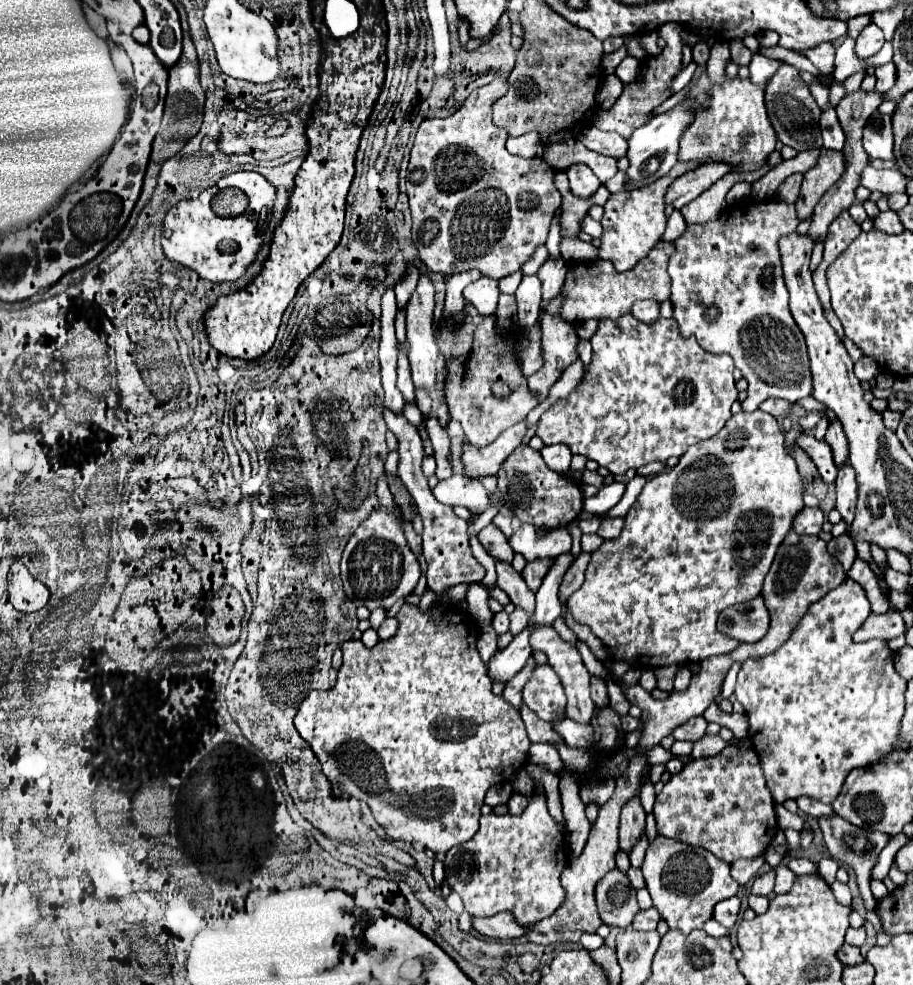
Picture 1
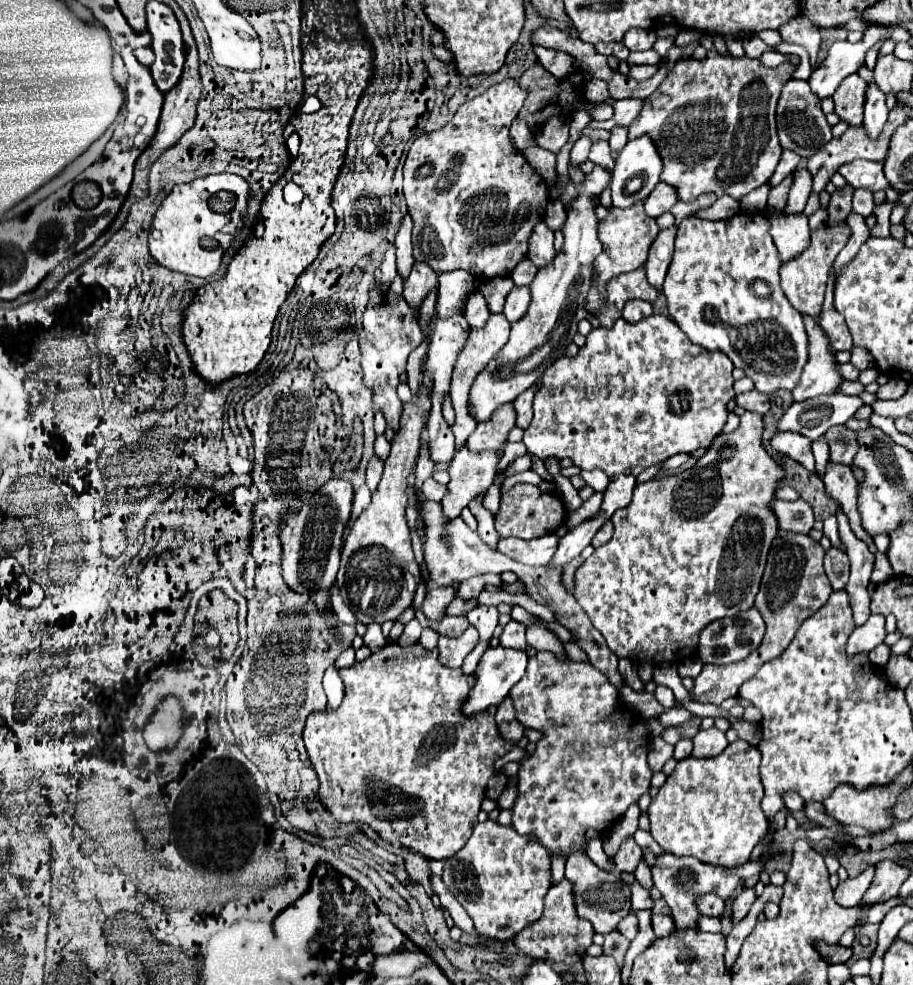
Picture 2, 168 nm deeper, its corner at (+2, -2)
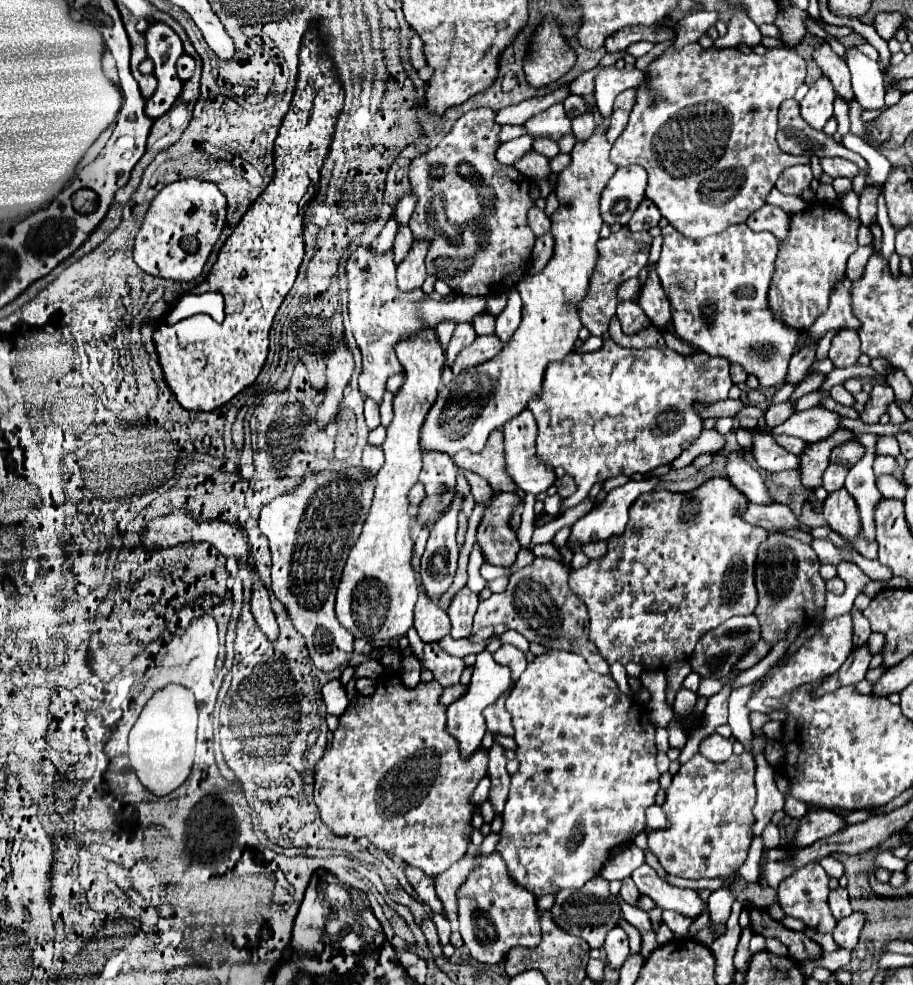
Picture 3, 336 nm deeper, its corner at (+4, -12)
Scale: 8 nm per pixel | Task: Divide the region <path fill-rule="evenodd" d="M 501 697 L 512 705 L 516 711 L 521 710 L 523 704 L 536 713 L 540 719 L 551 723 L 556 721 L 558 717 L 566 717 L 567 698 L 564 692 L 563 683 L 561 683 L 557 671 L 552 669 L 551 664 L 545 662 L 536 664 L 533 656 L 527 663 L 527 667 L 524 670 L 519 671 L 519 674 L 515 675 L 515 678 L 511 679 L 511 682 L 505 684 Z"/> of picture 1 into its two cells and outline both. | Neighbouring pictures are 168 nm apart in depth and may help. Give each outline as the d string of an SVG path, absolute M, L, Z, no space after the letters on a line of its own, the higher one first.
M530 656L527 667L519 671L519 674L516 674L515 678L511 679L511 682L505 684L506 687L504 687L501 697L503 697L509 705L512 705L516 711L520 712L523 706L523 687L528 682L529 676L532 676L533 668L536 665L533 656Z
M545 662L537 664L529 676L528 682L523 687L523 704L536 713L540 719L551 723L558 717L566 717L567 698L564 692L563 683L561 683L557 671L552 669L551 664Z

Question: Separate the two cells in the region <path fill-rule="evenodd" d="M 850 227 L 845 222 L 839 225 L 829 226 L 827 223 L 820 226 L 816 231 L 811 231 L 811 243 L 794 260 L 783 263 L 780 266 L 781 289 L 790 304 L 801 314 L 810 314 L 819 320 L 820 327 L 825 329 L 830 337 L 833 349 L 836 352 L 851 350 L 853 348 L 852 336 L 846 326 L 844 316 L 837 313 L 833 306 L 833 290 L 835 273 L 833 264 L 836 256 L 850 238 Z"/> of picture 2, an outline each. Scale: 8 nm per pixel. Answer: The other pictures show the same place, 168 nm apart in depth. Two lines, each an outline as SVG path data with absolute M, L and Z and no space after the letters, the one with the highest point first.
M845 222L833 226L826 223L816 231L811 231L811 243L804 253L780 266L781 289L799 313L810 314L815 318L820 314L830 269L833 268L836 256L848 242L850 234L850 227Z
M830 269L827 287L824 294L823 305L820 314L817 316L820 327L825 329L830 337L833 349L836 352L851 350L853 348L852 336L850 336L848 326L846 326L844 316L837 313L833 306L833 290L835 283L835 273Z

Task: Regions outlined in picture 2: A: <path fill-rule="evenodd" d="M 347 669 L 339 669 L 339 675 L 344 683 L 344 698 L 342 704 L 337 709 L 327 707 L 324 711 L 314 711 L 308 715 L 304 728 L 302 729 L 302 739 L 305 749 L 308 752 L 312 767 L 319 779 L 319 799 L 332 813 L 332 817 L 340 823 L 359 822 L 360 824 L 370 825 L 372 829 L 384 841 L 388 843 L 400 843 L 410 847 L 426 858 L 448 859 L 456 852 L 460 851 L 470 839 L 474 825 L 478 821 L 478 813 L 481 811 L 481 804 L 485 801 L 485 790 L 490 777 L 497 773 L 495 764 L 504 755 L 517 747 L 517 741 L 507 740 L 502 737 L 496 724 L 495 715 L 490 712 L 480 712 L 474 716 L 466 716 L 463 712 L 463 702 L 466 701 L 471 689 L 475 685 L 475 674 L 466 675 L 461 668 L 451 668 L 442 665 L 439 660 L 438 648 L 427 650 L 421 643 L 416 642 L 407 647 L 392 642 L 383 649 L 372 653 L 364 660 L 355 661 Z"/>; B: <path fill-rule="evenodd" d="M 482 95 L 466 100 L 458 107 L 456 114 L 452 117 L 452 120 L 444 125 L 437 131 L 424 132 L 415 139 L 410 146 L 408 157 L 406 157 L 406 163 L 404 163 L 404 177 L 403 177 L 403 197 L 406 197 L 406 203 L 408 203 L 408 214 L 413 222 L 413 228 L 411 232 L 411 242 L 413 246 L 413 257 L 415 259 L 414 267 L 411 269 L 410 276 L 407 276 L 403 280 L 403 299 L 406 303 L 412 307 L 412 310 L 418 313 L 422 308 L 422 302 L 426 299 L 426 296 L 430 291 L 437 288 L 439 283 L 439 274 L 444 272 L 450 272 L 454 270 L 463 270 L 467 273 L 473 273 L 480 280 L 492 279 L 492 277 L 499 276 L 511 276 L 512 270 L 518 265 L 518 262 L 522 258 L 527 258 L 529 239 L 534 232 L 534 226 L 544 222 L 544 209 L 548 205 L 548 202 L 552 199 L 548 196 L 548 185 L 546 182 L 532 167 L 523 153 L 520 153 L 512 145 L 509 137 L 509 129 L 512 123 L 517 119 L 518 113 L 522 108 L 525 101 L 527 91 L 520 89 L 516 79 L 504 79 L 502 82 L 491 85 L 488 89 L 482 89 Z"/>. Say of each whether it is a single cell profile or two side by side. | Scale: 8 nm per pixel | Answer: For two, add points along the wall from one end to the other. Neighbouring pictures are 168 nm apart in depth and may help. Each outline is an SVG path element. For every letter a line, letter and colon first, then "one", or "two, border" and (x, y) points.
A: one
B: two, border (415, 262), (424, 262), (438, 274)

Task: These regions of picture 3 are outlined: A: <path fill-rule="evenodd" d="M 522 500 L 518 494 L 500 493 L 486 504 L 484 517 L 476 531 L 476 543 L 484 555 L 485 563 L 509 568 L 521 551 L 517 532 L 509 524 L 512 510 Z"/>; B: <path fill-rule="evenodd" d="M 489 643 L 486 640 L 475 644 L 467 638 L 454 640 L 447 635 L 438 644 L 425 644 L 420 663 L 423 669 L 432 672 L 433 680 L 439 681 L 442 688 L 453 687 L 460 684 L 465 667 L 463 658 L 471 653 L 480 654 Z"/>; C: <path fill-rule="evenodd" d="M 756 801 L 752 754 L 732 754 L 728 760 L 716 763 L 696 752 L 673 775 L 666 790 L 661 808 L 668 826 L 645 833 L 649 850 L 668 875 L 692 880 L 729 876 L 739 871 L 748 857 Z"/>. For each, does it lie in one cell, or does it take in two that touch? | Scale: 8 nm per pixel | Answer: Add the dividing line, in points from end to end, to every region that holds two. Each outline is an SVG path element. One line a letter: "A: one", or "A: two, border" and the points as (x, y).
A: one
B: two, border (436, 644), (445, 652), (462, 658)
C: one

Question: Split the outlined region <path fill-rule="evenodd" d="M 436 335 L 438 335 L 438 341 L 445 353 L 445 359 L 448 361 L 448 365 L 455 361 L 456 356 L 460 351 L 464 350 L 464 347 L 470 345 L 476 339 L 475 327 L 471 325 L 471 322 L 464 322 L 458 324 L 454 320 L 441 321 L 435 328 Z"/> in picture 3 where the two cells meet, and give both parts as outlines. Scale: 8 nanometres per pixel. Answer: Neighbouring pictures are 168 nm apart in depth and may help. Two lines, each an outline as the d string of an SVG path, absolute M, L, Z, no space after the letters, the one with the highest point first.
M445 319L434 328L436 335L438 335L438 341L440 341L440 345L442 345L444 351L447 349L448 343L450 343L450 339L452 339L452 335L457 325L458 323L454 320Z
M471 322L460 323L455 327L455 331L448 343L445 359L448 361L448 365L455 361L456 356L459 355L460 351L464 350L464 347L470 345L476 339L475 327L471 325Z

